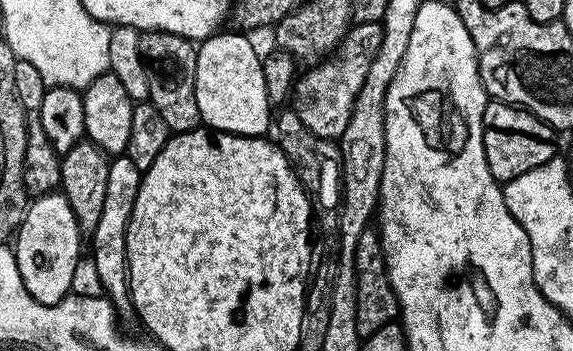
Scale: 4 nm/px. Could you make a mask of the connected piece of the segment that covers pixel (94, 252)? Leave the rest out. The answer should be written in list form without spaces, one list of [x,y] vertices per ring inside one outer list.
[[[119,154],[111,160],[109,178],[105,189],[105,203],[97,230],[90,233],[91,256],[95,259],[95,272],[99,275],[99,284],[108,300],[115,306],[120,317],[135,316],[131,305],[131,290],[127,282],[127,223],[133,214],[133,202],[137,202],[137,190],[143,181],[143,173],[129,162],[126,154]]]

